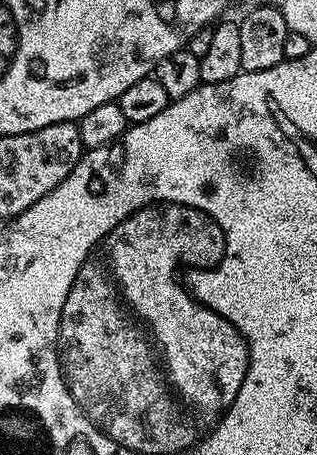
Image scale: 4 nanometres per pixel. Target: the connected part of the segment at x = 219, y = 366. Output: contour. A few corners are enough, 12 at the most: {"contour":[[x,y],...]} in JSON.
{"contour":[[170,208],[106,237],[109,275],[146,323],[177,399],[221,420],[250,351],[174,288]]}

